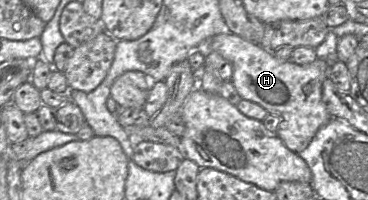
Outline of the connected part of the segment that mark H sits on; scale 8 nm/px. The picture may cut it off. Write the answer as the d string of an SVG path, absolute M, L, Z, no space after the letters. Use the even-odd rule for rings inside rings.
M233 33L216 35L203 48L218 52L232 64L231 82L243 100L257 103L269 114L279 118L275 134L291 151L297 154L303 151L318 130L332 118L322 100L322 86L329 76L330 68L326 61L317 58L305 65L280 61L273 52Z

